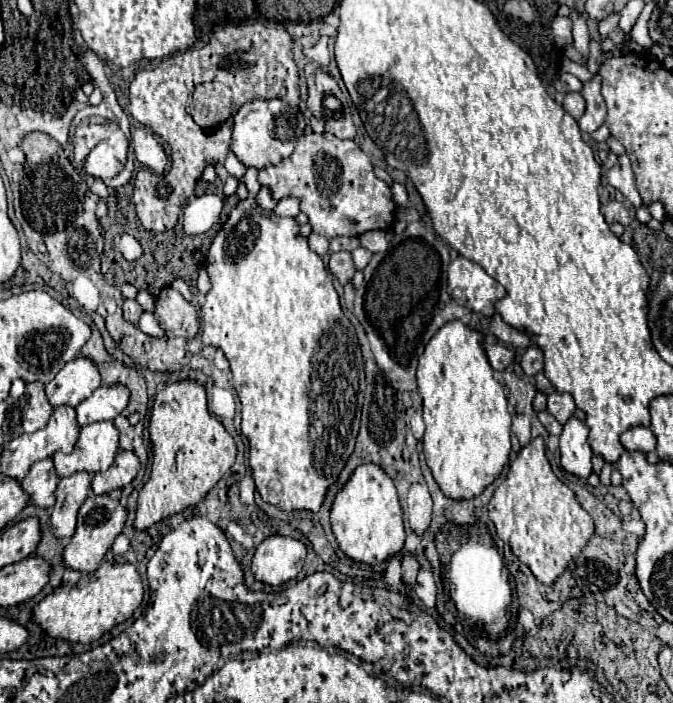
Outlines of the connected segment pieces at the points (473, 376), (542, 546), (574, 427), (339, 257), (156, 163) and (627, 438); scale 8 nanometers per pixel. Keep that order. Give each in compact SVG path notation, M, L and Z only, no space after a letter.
M448 321L426 345L418 363L418 391L424 399L424 455L450 499L478 497L504 469L510 455L508 401L484 355L482 335L462 321Z
M542 437L522 447L516 461L510 465L508 477L488 503L488 517L498 537L512 547L520 563L528 565L534 577L544 585L552 585L594 535L592 517L580 507L574 493L552 473Z
M572 417L560 435L560 463L578 479L588 479L592 473L592 449L588 447L588 427Z
M346 251L332 253L332 255L330 255L330 261L328 261L328 269L330 269L330 273L332 273L342 285L350 283L352 277L354 277L354 273L356 273L354 263L352 263L352 257L350 257L350 253L346 253Z
M132 127L132 147L136 151L136 159L152 169L156 175L162 175L168 159L162 145L156 141L154 133L148 127Z
M632 427L620 439L628 451L650 453L656 449L656 437L648 427Z

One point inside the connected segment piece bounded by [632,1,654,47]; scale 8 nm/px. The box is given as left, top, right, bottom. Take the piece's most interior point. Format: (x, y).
(640, 32)

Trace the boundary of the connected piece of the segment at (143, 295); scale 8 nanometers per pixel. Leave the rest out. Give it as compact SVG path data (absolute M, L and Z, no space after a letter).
M172 287L162 289L158 299L154 299L146 291L138 291L136 301L144 311L154 313L154 317L156 317L158 325L164 329L166 337L192 339L198 333L196 309L176 289L172 289Z

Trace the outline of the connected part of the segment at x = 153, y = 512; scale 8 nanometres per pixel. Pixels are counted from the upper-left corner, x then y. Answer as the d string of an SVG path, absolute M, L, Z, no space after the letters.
M198 381L170 383L156 393L150 425L154 445L150 481L140 489L134 529L144 531L154 523L198 505L220 481L236 459L236 443L224 425L208 413L206 391Z

